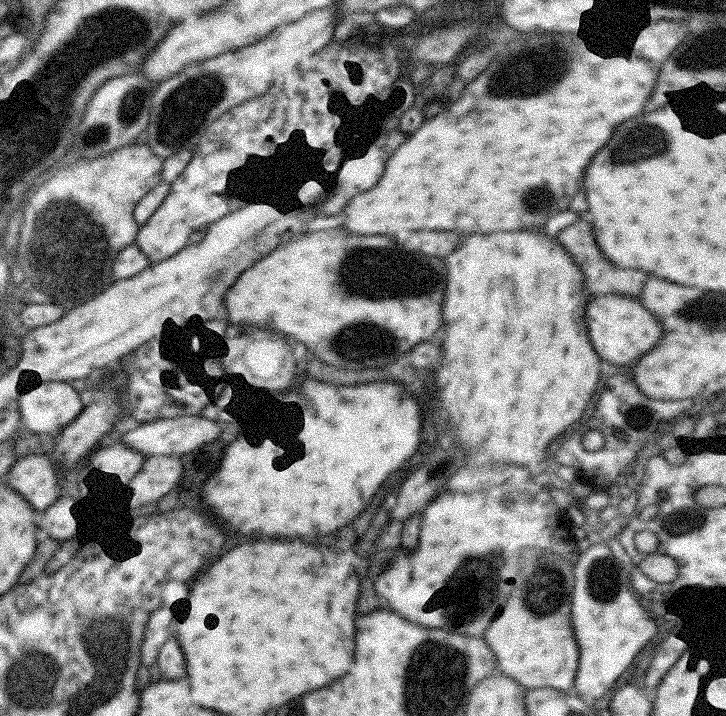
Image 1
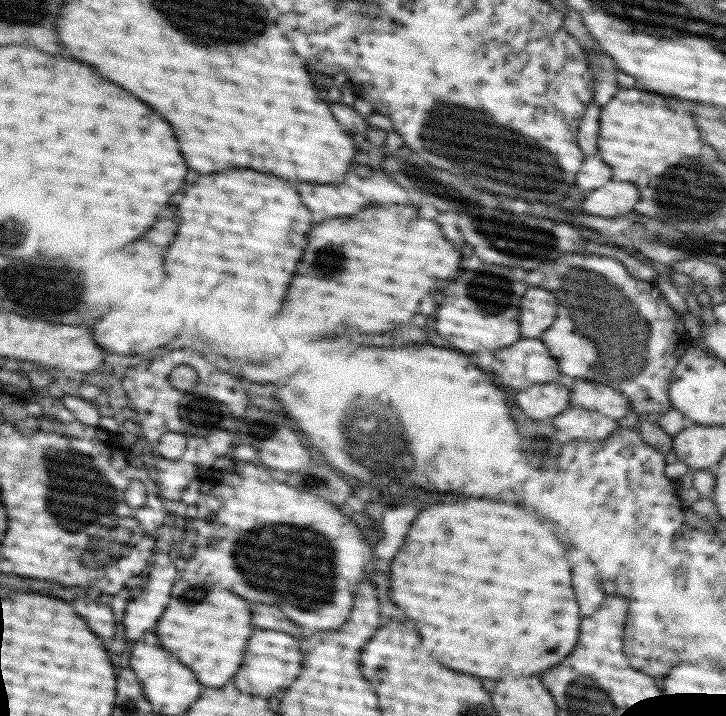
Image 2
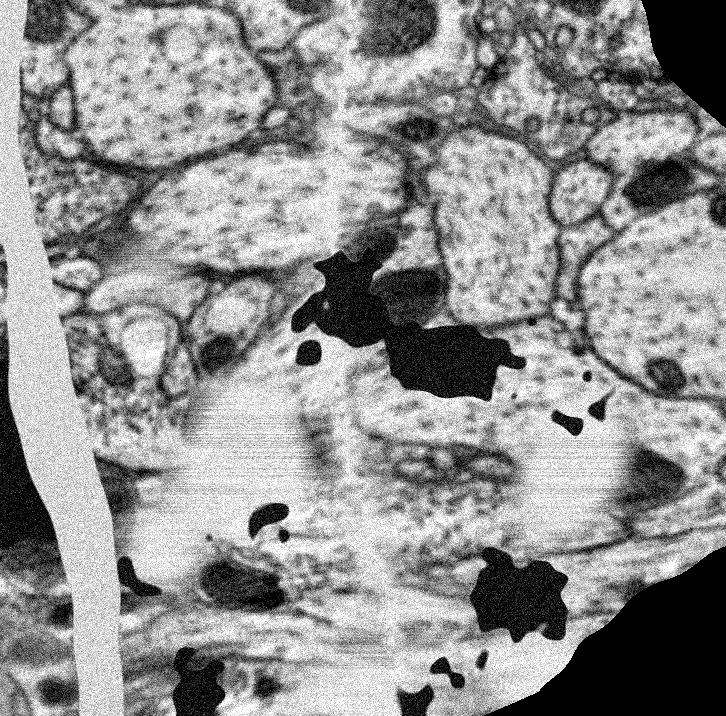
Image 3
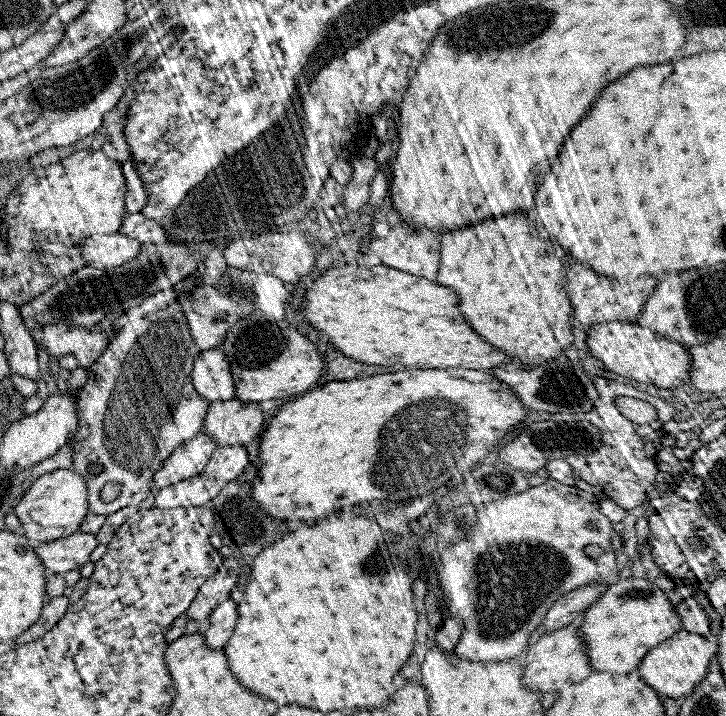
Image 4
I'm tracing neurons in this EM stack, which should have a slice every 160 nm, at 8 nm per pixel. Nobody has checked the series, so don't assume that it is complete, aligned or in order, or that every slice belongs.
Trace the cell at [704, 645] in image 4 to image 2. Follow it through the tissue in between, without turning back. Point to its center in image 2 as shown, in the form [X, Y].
[171, 688]

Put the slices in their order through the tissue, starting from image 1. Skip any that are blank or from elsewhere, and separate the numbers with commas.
1, 3, 2, 4

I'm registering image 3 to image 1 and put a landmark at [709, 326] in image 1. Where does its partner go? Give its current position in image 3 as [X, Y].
[640, 173]

